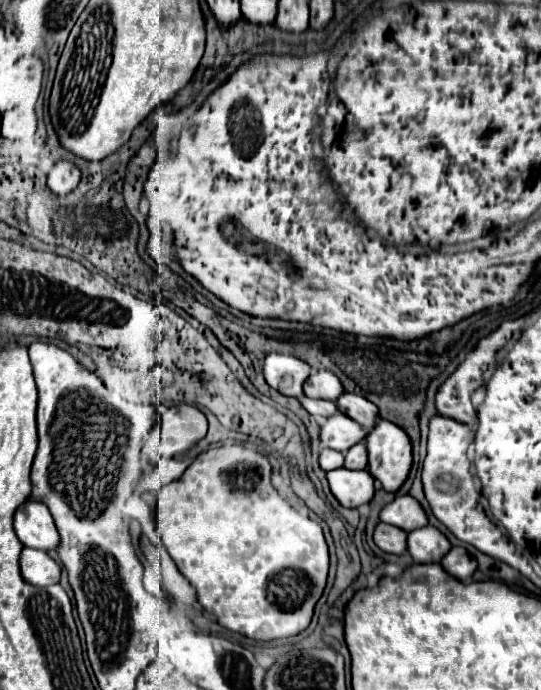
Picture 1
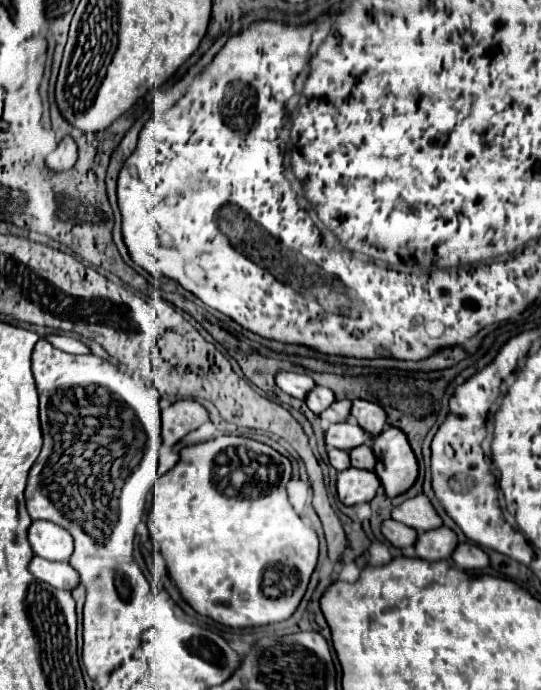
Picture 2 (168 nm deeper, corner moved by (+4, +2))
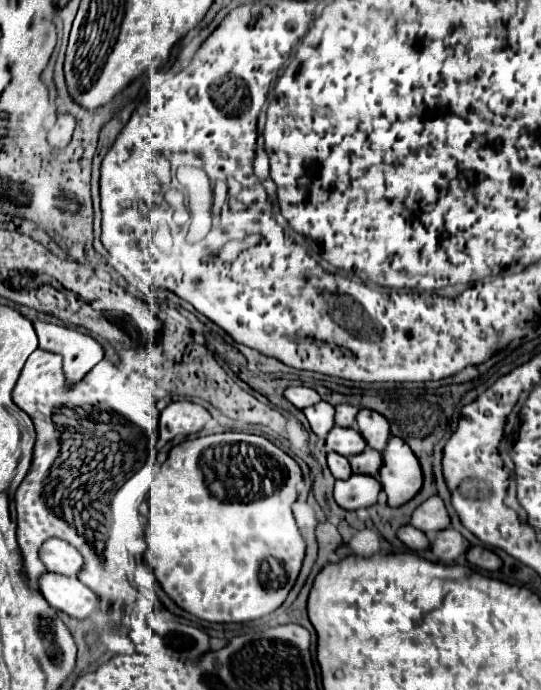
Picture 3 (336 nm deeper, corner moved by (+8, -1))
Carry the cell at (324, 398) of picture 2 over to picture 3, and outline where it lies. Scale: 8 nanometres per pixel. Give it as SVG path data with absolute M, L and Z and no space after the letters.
M326 401L316 403L314 407L306 407L304 415L310 423L310 429L318 435L318 437L326 437L328 431L334 427L334 407Z

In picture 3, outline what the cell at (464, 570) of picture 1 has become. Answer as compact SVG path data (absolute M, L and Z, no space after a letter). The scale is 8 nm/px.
M470 547L468 561L472 565L476 565L476 567L486 569L486 571L498 571L502 567L502 559L494 551L490 551L486 547Z

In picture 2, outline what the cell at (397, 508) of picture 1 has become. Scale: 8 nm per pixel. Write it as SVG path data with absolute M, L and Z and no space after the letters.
M418 494L418 496L402 502L400 506L396 506L392 510L392 520L402 522L418 532L442 526L440 516L436 514L436 510L432 508L430 500L424 494Z

